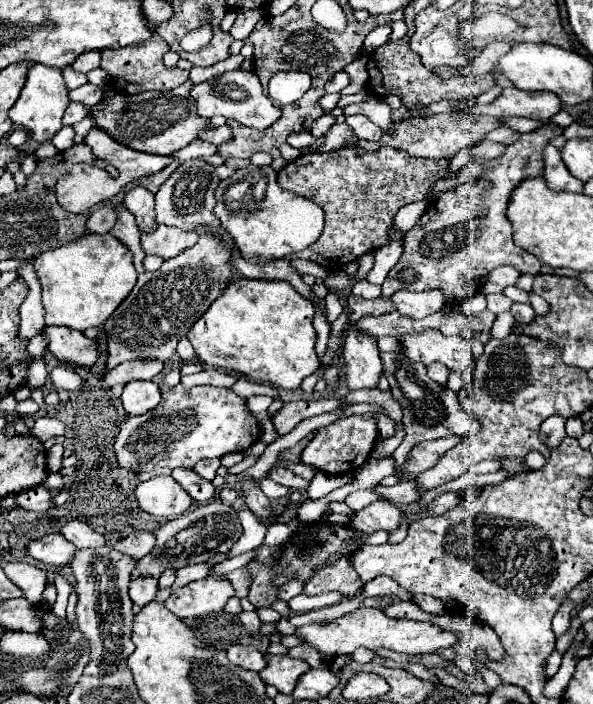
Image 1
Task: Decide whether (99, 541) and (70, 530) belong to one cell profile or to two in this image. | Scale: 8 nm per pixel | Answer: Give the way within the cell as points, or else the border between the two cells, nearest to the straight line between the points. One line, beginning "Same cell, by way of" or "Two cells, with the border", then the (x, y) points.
Same cell, by way of (85, 537)

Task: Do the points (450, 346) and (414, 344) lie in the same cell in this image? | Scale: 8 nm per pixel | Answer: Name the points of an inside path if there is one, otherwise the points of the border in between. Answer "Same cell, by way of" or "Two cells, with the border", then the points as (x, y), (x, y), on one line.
Same cell, by way of (432, 345)

